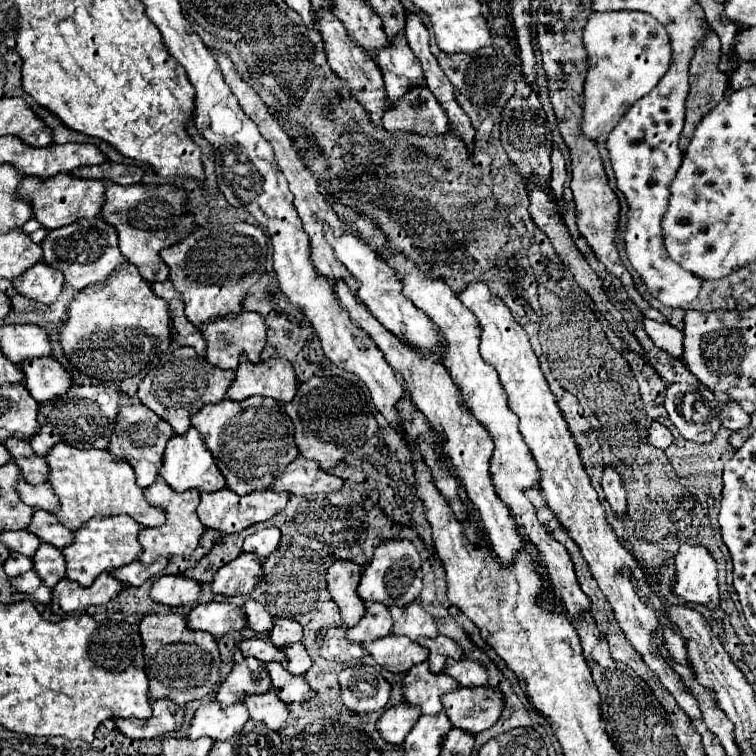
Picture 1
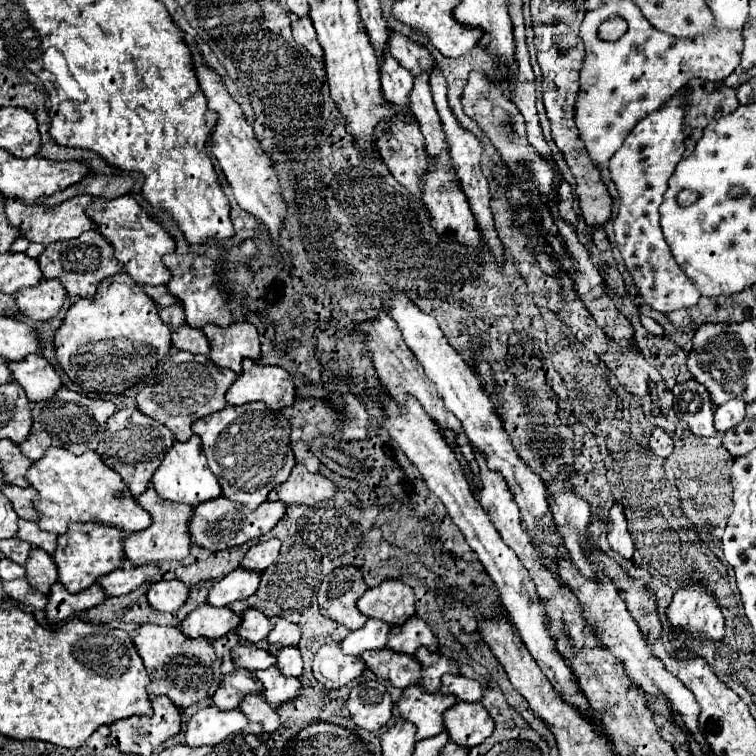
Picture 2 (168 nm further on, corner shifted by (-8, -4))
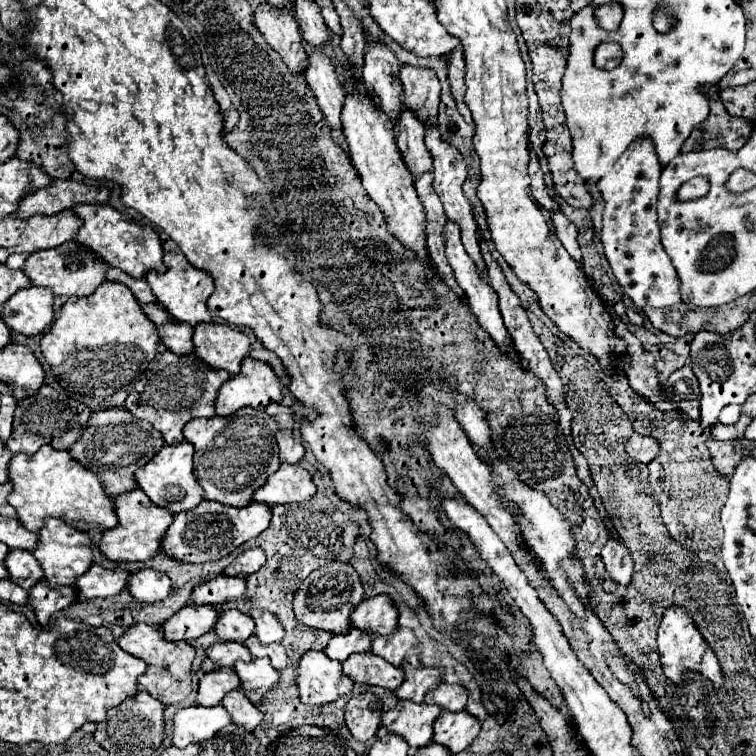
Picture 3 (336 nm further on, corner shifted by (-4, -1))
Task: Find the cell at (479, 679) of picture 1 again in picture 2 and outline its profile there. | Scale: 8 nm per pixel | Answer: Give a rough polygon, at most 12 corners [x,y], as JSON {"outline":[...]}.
{"outline":[[444,674],[438,692],[462,702],[480,702],[476,680]]}

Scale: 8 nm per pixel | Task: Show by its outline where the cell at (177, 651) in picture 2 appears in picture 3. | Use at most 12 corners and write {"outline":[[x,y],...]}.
{"outline":[[130,627],[118,645],[146,661],[138,679],[164,705],[192,693],[196,649],[158,627]]}

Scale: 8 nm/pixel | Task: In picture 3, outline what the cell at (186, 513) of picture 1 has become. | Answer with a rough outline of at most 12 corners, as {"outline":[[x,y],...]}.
{"outline":[[142,489],[114,499],[118,527],[104,531],[110,561],[148,561],[174,513]]}

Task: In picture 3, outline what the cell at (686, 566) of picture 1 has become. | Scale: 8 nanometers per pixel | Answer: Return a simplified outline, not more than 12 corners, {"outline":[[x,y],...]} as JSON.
{"outline":[[670,605],[658,627],[664,675],[680,683],[700,671],[722,685],[718,657],[684,607]]}

